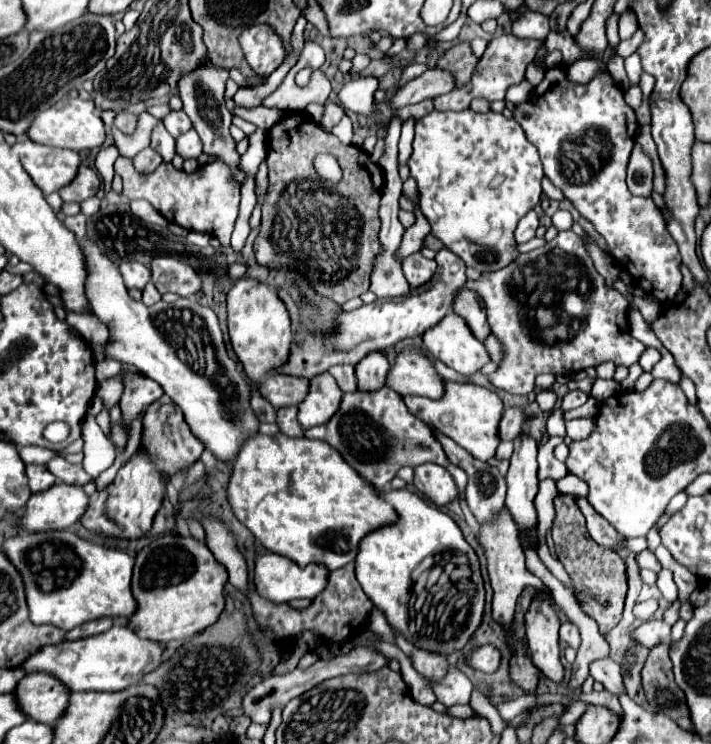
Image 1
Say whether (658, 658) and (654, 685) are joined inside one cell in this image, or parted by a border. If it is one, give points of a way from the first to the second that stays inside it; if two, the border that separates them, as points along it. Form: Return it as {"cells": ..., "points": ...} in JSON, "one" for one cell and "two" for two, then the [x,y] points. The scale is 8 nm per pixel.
{"cells":"one","points":[[653,672]]}

